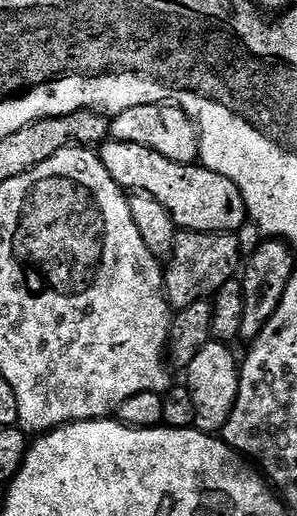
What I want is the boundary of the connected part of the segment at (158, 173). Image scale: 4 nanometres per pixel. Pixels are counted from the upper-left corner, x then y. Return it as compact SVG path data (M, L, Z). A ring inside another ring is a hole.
M106 139L100 148L100 156L117 185L126 191L137 191L154 197L169 211L175 226L183 230L234 235L248 221L246 200L236 183L201 164L181 165L140 143L124 143L113 139Z

